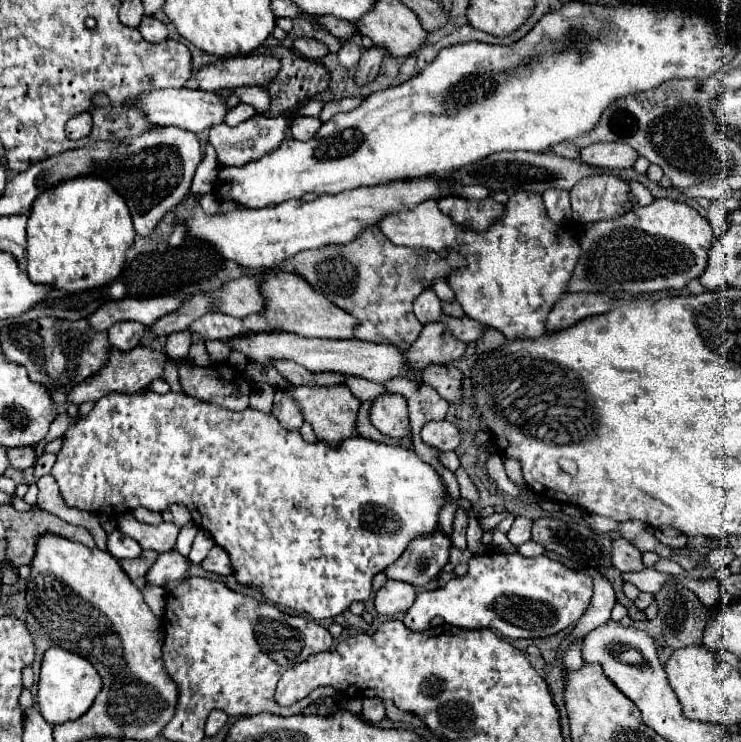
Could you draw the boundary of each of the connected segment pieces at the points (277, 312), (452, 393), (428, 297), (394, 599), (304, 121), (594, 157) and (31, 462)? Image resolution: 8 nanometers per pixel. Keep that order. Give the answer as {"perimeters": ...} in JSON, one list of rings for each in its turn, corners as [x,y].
{"perimeters":[[[[265,273],[263,277],[263,293],[267,293],[267,309],[265,319],[269,323],[269,329],[273,331],[287,331],[301,337],[321,337],[321,339],[353,339],[353,329],[359,325],[355,317],[327,301],[323,295],[311,289],[303,277],[297,277],[295,273],[279,273],[271,275]]],[[[429,365],[423,369],[423,383],[437,389],[449,403],[461,403],[463,373],[453,365]]],[[[423,291],[415,303],[413,303],[413,309],[415,309],[415,317],[425,325],[425,323],[433,323],[433,321],[439,321],[443,317],[443,309],[441,309],[441,299],[431,291]]],[[[387,581],[375,595],[375,609],[381,615],[395,615],[407,611],[417,597],[417,587],[405,581]]],[[[297,117],[291,123],[291,137],[297,141],[307,141],[315,135],[315,131],[321,127],[321,121],[317,117]]],[[[595,143],[581,151],[581,159],[589,165],[605,169],[627,169],[633,167],[639,153],[623,143]]],[[[13,447],[7,451],[9,453],[9,461],[15,469],[29,469],[29,467],[35,467],[37,463],[37,453],[33,447]]]]}

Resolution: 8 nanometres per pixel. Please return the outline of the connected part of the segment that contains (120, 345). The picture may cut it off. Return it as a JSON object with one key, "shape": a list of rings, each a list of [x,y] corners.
{"shape":[[[135,321],[115,323],[109,329],[109,341],[119,351],[131,351],[135,349],[135,345],[139,345],[143,333],[145,333],[145,325],[141,323],[135,323]]]}

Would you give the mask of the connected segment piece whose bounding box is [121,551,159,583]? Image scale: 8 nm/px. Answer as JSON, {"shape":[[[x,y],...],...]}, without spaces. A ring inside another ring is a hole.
{"shape":[[[143,551],[137,559],[121,561],[121,567],[129,575],[129,579],[135,583],[135,581],[141,581],[147,575],[147,571],[151,569],[153,561],[157,561],[157,557],[159,557],[157,551]]]}

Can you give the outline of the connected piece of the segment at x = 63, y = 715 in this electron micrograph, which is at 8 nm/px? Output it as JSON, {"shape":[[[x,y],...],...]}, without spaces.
{"shape":[[[51,647],[45,653],[43,663],[41,663],[37,701],[39,701],[41,715],[45,717],[47,723],[59,725],[59,723],[79,719],[81,715],[87,713],[87,709],[91,707],[99,691],[101,691],[101,677],[87,659],[71,651],[65,651],[61,647]]]}

